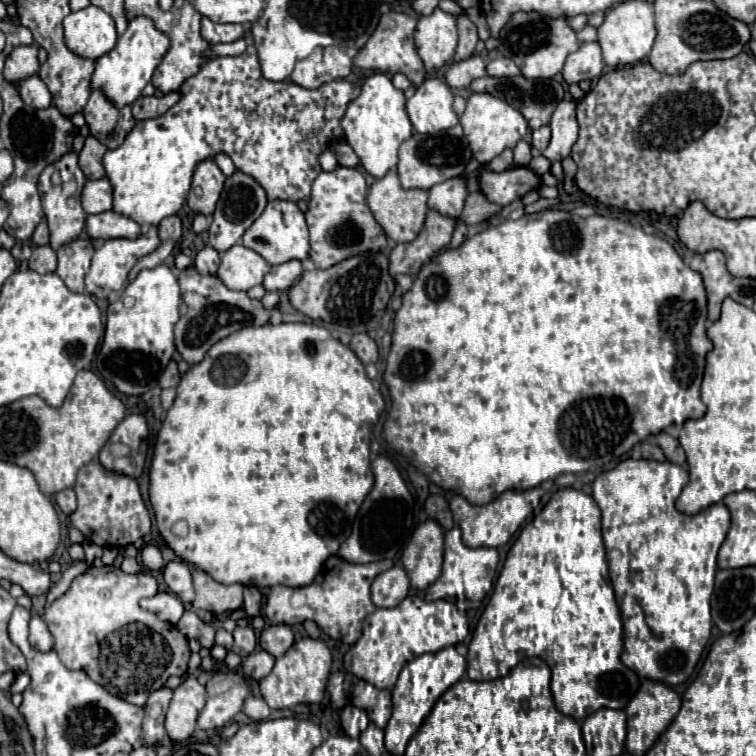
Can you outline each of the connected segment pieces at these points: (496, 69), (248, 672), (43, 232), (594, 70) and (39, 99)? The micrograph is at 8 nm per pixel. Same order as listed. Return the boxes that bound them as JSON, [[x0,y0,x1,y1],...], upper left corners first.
[[487,57,521,77],[241,649,275,681],[31,219,49,245],[563,43,603,83],[17,75,49,109]]

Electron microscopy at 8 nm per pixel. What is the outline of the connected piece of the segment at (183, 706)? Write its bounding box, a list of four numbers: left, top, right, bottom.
[165,675,205,741]

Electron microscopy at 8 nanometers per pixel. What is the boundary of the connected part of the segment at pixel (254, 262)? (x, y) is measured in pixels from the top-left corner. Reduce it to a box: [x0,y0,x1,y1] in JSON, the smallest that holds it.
[217,243,269,291]

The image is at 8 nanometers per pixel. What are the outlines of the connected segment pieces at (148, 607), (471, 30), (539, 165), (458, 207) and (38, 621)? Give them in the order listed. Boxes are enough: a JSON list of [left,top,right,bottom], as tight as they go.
[[141,591,185,625],[455,15,479,61],[528,155,552,176],[427,177,467,219],[29,615,53,651]]

